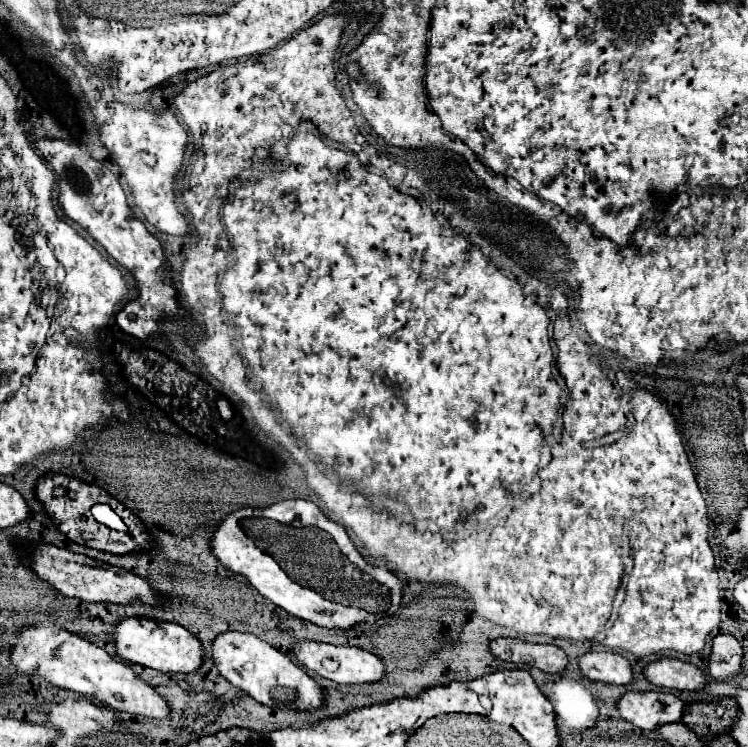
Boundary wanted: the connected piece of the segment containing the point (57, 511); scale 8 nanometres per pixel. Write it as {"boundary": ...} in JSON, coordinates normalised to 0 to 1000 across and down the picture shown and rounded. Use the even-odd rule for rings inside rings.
{"boundary":[[[60,633],[49,641],[49,649],[47,649],[47,665],[49,671],[57,673],[63,689],[68,689],[68,697],[71,703],[84,711],[98,727],[106,727],[106,730],[116,730],[116,732],[124,732],[124,735],[132,735],[132,738],[146,738],[146,740],[172,740],[178,735],[199,735],[199,714],[197,708],[189,703],[189,697],[172,684],[167,681],[154,665],[148,665],[143,657],[138,657],[135,652],[127,652],[127,649],[119,649],[114,644],[106,644],[100,639],[92,639],[92,636],[84,636],[84,633]],[[74,649],[87,649],[98,665],[84,665],[84,668],[76,668],[71,665],[71,652]],[[127,671],[135,671],[135,673],[146,673],[154,687],[167,697],[167,703],[172,705],[170,714],[162,714],[162,711],[154,711],[154,708],[146,708],[135,700],[130,700],[119,684],[119,679],[127,673]]]}

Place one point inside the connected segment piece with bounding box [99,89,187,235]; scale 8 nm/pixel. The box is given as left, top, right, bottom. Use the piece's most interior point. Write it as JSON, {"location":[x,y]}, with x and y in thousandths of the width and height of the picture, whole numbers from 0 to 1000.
{"location":[198,197]}

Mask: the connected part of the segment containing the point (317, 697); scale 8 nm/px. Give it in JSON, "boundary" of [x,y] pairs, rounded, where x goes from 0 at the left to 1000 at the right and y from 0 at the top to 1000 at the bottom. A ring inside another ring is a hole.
{"boundary":[[[301,845],[285,855],[285,885],[290,898],[314,920],[333,928],[341,938],[354,944],[368,944],[365,925],[373,920],[392,922],[402,938],[405,949],[421,949],[432,941],[432,925],[429,920],[405,898],[400,896],[386,880],[381,880],[376,871],[362,866],[360,861],[344,855],[336,847],[322,845]]]}

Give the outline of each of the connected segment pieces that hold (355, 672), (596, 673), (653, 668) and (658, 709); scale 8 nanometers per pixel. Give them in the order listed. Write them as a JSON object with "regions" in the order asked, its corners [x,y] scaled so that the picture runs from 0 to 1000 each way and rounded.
{"regions":[[[[397,858],[392,863],[392,877],[416,898],[424,904],[443,909],[448,914],[499,914],[507,912],[515,904],[515,893],[509,882],[504,882],[499,874],[483,869],[483,866],[467,866],[467,863],[443,863],[443,861],[426,861],[426,858]]],[[[787,871],[771,882],[779,906],[790,912],[836,917],[844,912],[844,890],[836,880],[809,871]]],[[[900,880],[878,882],[860,893],[860,904],[868,914],[892,922],[937,922],[945,914],[945,904],[924,888],[913,888]]],[[[838,925],[825,938],[828,957],[854,976],[873,979],[878,971],[910,965],[916,938],[886,925]]]]}

